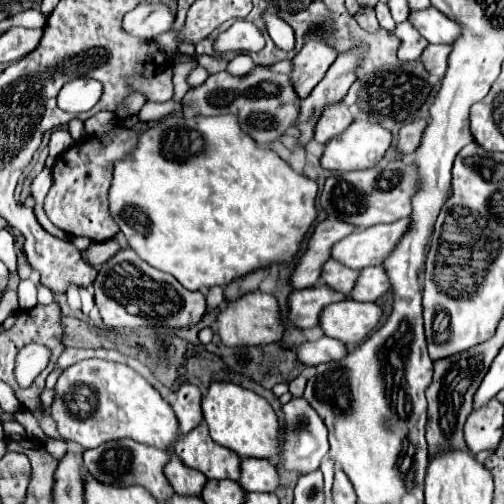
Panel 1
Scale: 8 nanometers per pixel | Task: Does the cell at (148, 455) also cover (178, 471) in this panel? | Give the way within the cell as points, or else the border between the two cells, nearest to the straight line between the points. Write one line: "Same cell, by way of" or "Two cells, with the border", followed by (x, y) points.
Two cells, with the border (167, 450), (169, 460), (164, 466), (163, 471), (168, 482), (174, 488), (175, 493)

